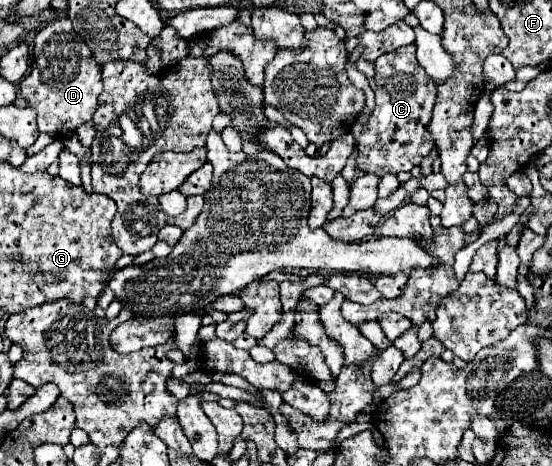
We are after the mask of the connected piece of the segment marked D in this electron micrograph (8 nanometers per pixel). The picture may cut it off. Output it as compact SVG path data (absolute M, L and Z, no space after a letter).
M68 17L54 19L36 33L30 73L20 81L20 95L28 107L38 111L38 131L68 139L74 131L92 119L96 97L102 91L100 65L92 59L88 45L74 33Z

